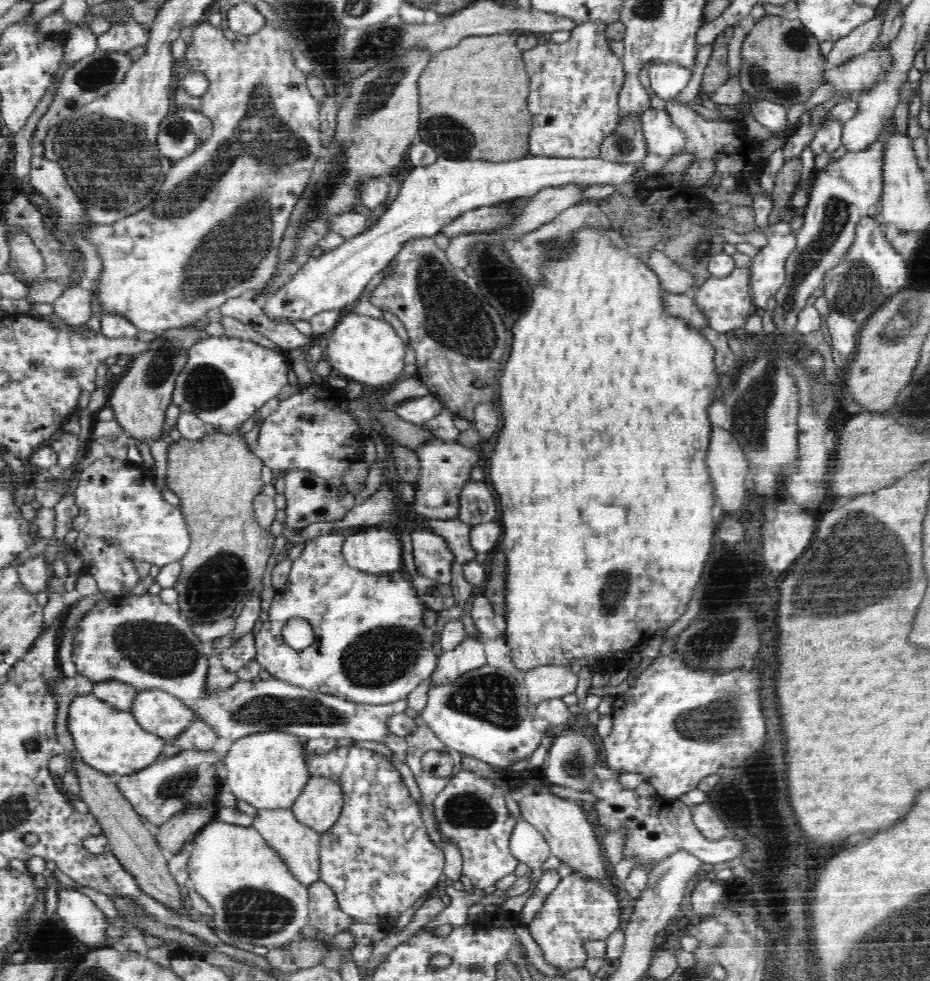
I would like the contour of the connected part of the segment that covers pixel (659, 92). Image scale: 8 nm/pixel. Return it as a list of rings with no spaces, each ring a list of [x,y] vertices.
[[[659,62],[652,63],[648,68],[650,85],[656,97],[665,101],[674,98],[680,94],[690,80],[690,69],[678,63]]]

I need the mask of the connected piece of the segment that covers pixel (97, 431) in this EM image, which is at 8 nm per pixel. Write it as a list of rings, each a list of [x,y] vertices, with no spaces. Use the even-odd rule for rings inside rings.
[[[117,420],[110,422],[94,421],[91,430],[91,441],[96,441],[104,446],[108,456],[126,461],[128,454],[128,440],[131,435],[127,434]]]

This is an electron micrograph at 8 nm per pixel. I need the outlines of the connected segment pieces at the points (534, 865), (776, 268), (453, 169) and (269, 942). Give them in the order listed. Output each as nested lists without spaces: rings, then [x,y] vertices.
[[[521,816],[516,820],[509,841],[509,850],[514,858],[531,868],[531,882],[536,884],[539,876],[543,873],[542,864],[546,862],[549,856],[552,856],[552,853],[550,852],[550,845],[543,838],[543,835]]]
[[[779,220],[775,225],[768,224],[765,230],[767,244],[760,248],[759,252],[751,258],[750,265],[750,289],[753,303],[756,308],[767,309],[768,302],[774,298],[774,294],[780,291],[785,282],[785,266],[789,254],[797,247],[797,237],[790,229],[790,222]]]
[[[528,154],[516,160],[506,162],[490,162],[486,160],[460,160],[437,158],[436,162],[425,167],[414,167],[406,179],[401,183],[401,189],[386,211],[378,217],[371,227],[352,240],[346,240],[337,248],[328,251],[320,258],[311,258],[294,274],[291,282],[282,286],[274,297],[262,302],[265,316],[276,321],[308,320],[316,314],[325,311],[349,311],[358,304],[368,283],[380,270],[395,260],[401,251],[402,245],[408,240],[418,237],[433,237],[440,233],[442,226],[448,226],[454,218],[462,216],[462,212],[470,212],[482,206],[497,204],[502,200],[511,200],[520,197],[532,197],[538,190],[546,187],[584,184],[612,184],[632,181],[641,162],[634,164],[620,164],[608,162],[598,158],[550,158],[549,156],[532,156]]]
[[[214,819],[193,838],[189,853],[189,878],[194,883],[195,891],[215,911],[212,919],[218,933],[226,933],[240,942],[274,949],[298,938],[299,932],[309,924],[309,887],[294,878],[290,869],[286,868],[286,861],[270,848],[253,827],[236,826]]]

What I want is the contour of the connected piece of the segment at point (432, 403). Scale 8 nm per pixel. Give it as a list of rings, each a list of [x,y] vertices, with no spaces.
[[[429,394],[410,398],[408,402],[403,404],[398,403],[393,409],[399,418],[402,418],[406,423],[419,426],[421,423],[436,418],[438,414],[442,414],[442,402],[434,395]]]

